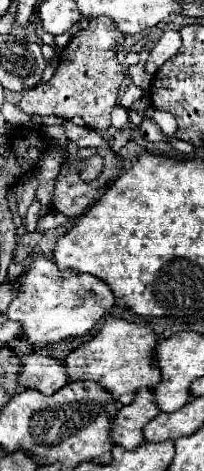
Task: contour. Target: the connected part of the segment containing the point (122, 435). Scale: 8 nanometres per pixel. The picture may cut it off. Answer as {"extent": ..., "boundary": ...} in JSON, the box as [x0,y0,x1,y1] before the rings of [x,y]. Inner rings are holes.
{"extent":[111,389,159,449],"boundary":[[[141,389],[137,391],[131,405],[121,407],[115,415],[115,421],[111,425],[111,439],[115,445],[121,445],[125,449],[139,447],[143,439],[143,425],[149,423],[155,415],[159,415],[157,405],[153,403],[151,391]]]}

